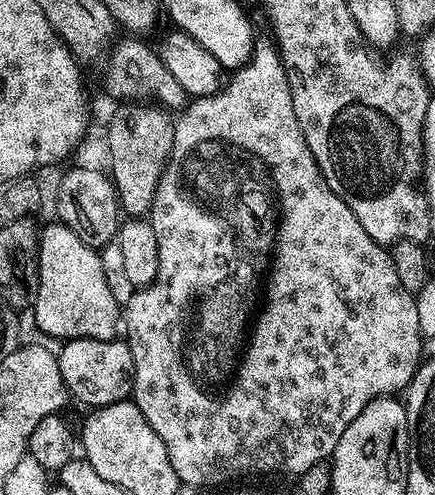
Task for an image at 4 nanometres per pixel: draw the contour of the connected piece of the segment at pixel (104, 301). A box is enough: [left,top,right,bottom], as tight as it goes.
[31,223,119,340]

